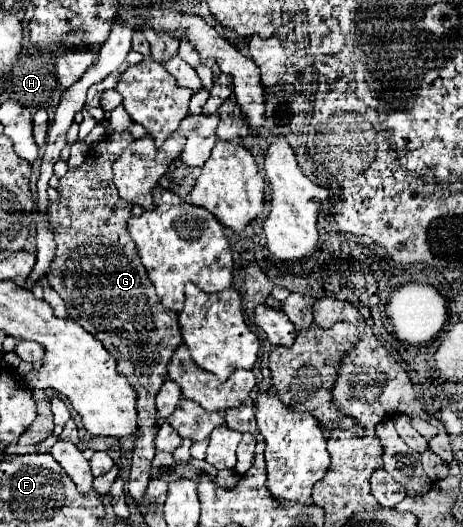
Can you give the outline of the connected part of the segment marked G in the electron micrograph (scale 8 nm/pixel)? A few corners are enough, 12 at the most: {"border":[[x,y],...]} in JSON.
{"border":[[109,133],[49,203],[49,285],[137,393],[129,493],[181,345],[127,231]]}

